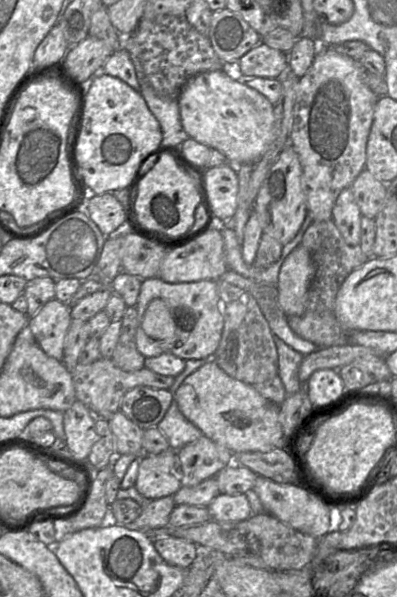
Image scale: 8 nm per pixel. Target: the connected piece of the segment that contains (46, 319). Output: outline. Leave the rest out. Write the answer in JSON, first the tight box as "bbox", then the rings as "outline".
{"bbox":[28,298,72,361],"outline":[[[54,298],[29,318],[28,326],[41,349],[48,356],[63,361],[64,343],[72,322],[69,305]]]}

